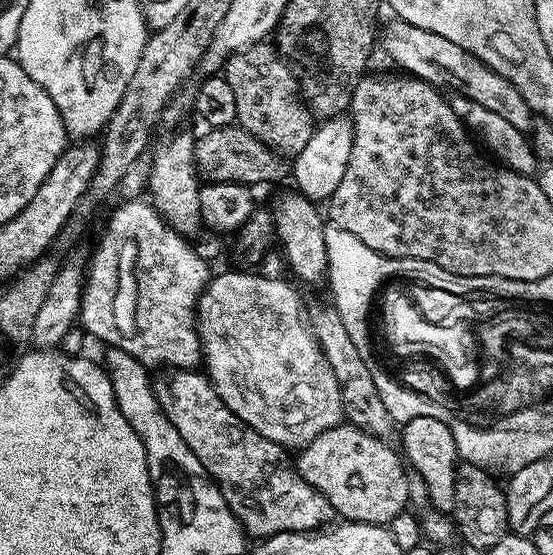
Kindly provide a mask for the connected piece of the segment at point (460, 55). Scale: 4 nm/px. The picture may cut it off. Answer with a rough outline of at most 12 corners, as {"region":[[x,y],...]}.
{"region":[[392,20],[385,52],[411,77],[463,97],[524,133],[514,84],[438,33]]}

